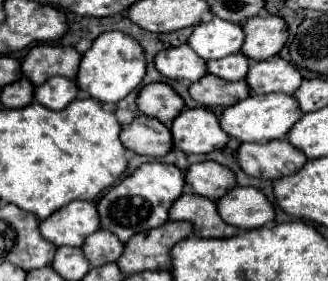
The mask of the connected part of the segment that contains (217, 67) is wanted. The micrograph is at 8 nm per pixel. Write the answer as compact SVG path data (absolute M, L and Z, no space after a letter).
M235 53L235 55L223 57L223 59L215 59L215 61L207 63L209 73L213 73L213 75L225 79L225 81L245 79L245 75L249 71L249 65L251 65L251 61L243 53Z

